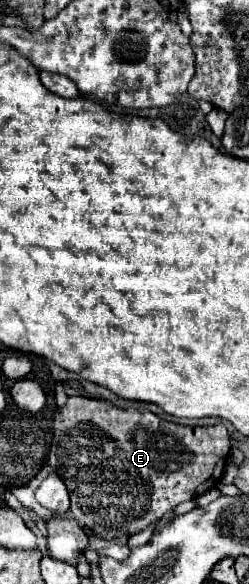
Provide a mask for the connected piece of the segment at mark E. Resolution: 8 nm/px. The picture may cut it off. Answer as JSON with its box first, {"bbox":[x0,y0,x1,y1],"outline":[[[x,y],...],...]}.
{"bbox":[49,396,229,540],"outline":[[[71,396],[63,408],[55,412],[53,444],[49,450],[49,466],[65,482],[71,508],[69,514],[81,522],[89,534],[105,540],[117,536],[133,536],[147,526],[157,524],[167,512],[173,512],[181,502],[195,500],[207,490],[219,486],[225,464],[229,460],[229,434],[225,424],[217,426],[183,426],[165,422],[149,410],[117,408],[105,400],[87,396]]]}

